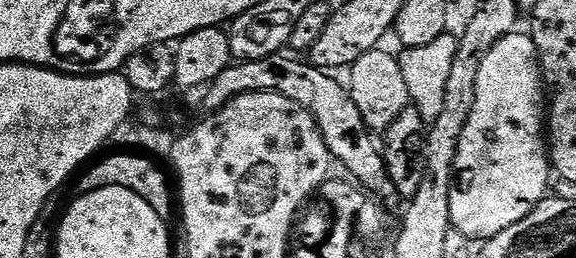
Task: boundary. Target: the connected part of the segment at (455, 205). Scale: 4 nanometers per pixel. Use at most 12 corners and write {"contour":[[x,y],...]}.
{"contour":[[527,33],[480,62],[450,226],[487,240],[549,193]]}

